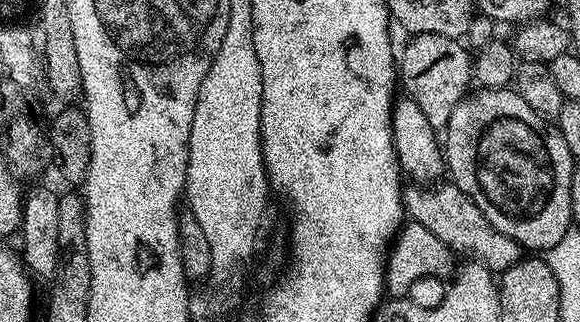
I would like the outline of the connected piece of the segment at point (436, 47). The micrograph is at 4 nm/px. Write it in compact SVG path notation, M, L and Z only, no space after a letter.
M412 35L410 41L414 46L420 48L410 48L408 56L405 59L403 56L399 60L399 86L403 94L413 99L418 109L422 109L422 113L426 113L426 121L430 121L432 127L447 128L450 113L454 113L454 105L458 105L458 101L464 98L473 82L473 60L471 58L459 59L448 48L453 46L453 39L445 35Z

